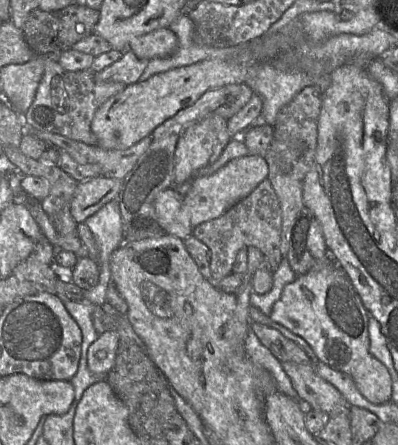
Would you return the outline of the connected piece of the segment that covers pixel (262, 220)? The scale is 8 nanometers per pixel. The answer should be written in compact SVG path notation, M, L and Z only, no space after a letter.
M268 178L263 180L246 198L239 201L219 218L203 222L193 229L193 236L210 250L211 281L218 284L232 273L239 250L254 246L263 256L263 267L274 273L281 260L282 211L278 197Z

